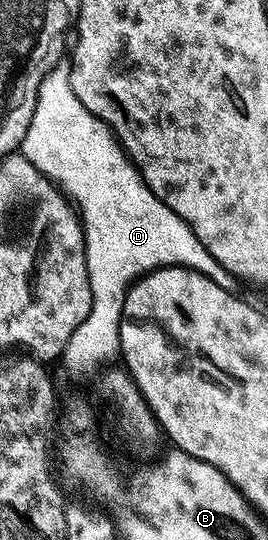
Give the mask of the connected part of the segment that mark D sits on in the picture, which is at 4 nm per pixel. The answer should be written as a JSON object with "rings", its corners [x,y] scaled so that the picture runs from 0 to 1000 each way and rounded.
{"rings":[[[231,106],[157,150],[131,209],[116,217],[116,231],[86,254],[71,280],[101,291],[101,298],[116,298],[116,306],[131,306],[131,313],[146,313],[146,320],[160,320],[213,341],[295,385],[295,404],[317,430],[317,481],[347,556],[340,580],[325,580],[310,602],[295,602],[280,617],[265,617],[265,631],[250,631],[243,641],[235,674],[243,672],[265,693],[287,694],[366,676],[403,674],[433,667],[422,663],[451,657],[466,546],[489,535],[489,526],[522,519],[530,509],[582,504],[593,494],[698,494],[709,504],[754,509],[776,522],[817,528],[825,539],[843,539],[854,531],[892,531],[892,520],[862,506],[847,506],[847,498],[832,498],[832,491],[817,491],[802,476],[787,476],[787,469],[772,469],[772,461],[743,446],[743,439],[728,439],[716,424],[653,393],[623,387],[623,380],[593,372],[578,357],[563,357],[563,350],[541,341],[507,309],[481,300],[478,287],[455,278],[403,231],[343,213],[310,194],[310,187],[280,180],[280,165],[265,165],[257,120],[261,111]]]}

